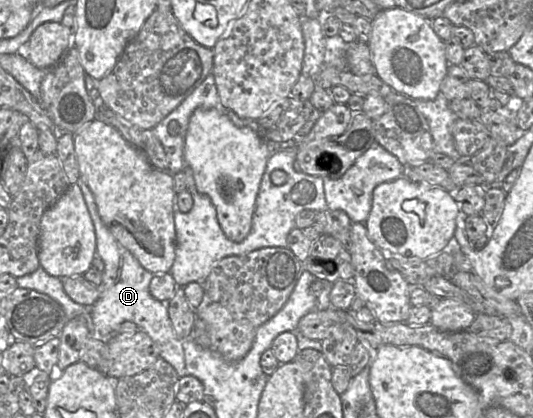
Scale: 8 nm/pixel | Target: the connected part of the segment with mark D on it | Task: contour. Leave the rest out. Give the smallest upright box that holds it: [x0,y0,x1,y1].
[78,179,187,378]

